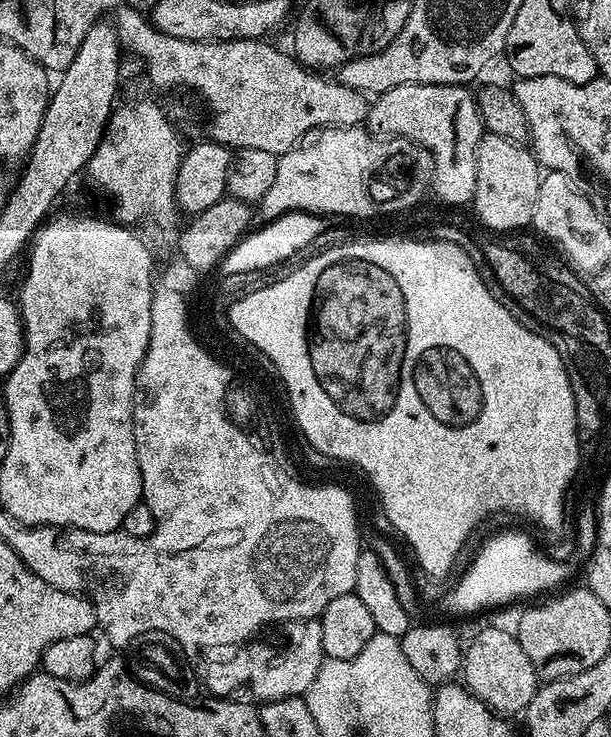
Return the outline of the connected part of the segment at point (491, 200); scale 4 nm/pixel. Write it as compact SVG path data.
M485 134L478 146L478 178L474 182L471 207L476 208L476 216L493 233L515 233L531 225L534 206L538 202L538 186L542 169L536 157L523 144L515 144L506 138Z

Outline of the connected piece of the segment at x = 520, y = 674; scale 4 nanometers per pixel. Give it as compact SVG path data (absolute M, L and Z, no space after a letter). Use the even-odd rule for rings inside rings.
M484 628L469 644L467 641L462 652L462 680L469 692L505 718L512 718L515 712L516 715L523 713L538 687L538 677L530 658L526 658L515 635L504 628Z

